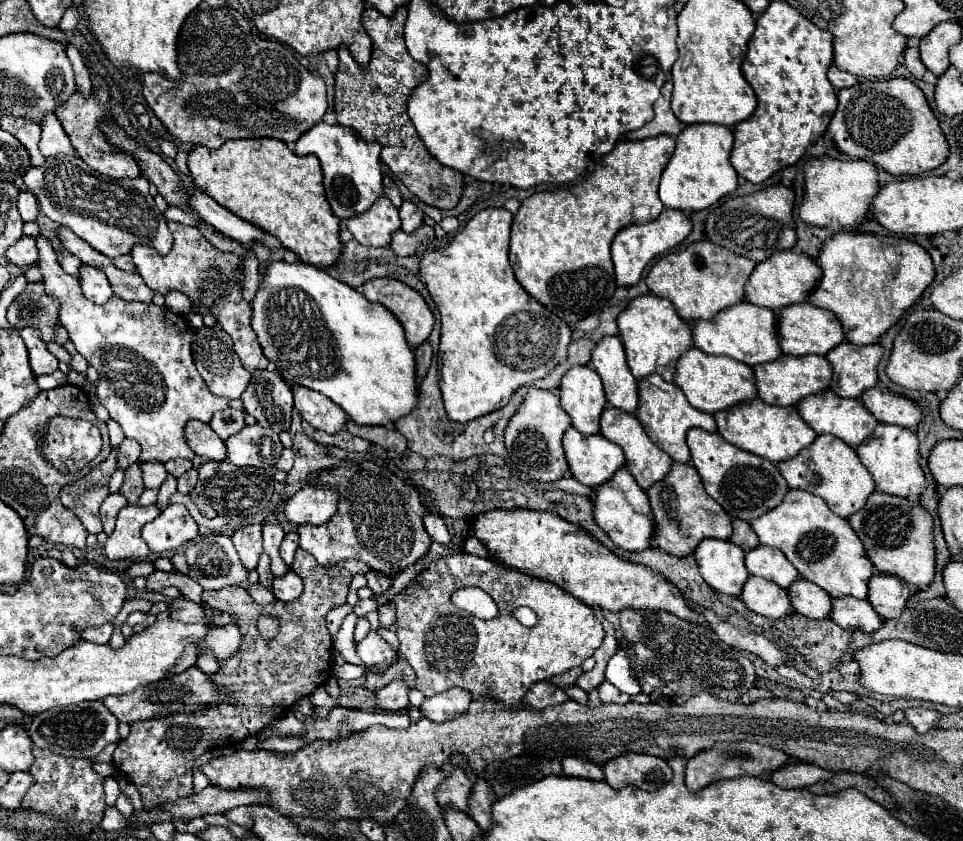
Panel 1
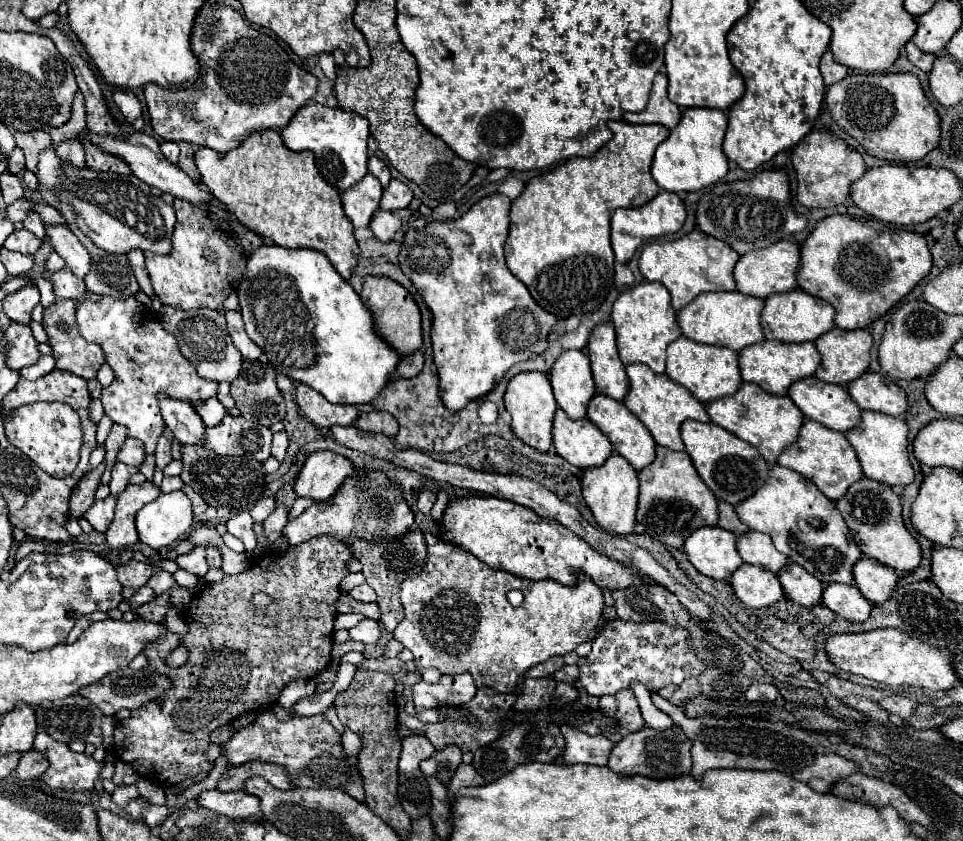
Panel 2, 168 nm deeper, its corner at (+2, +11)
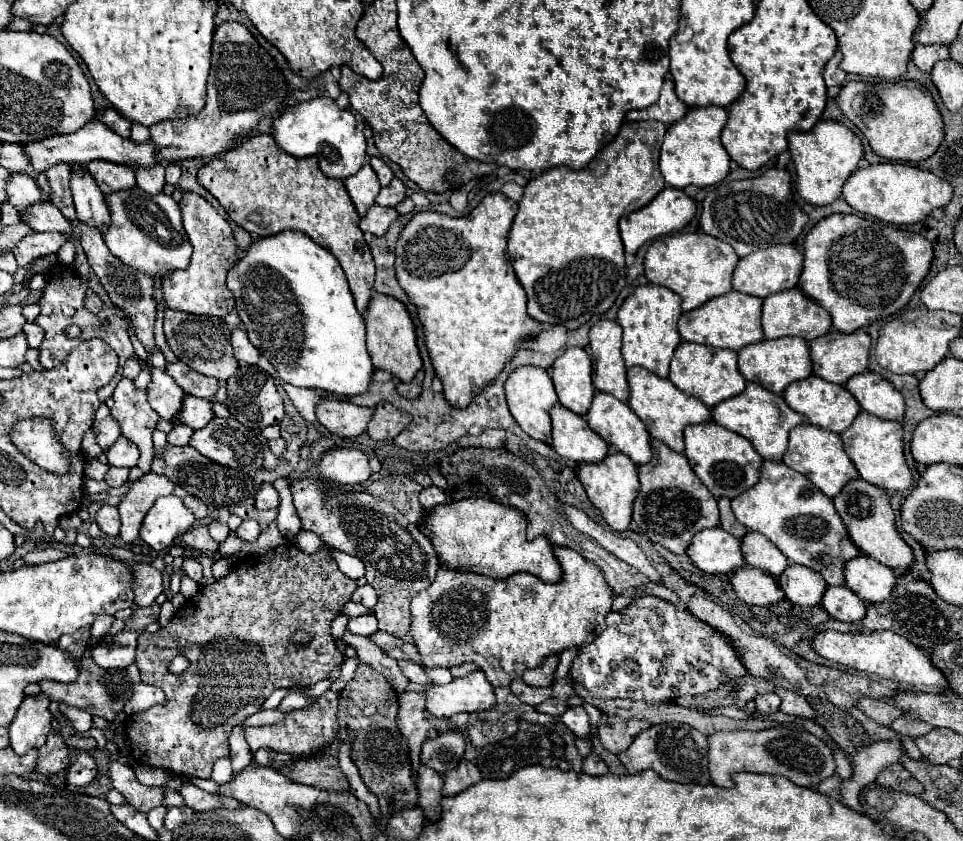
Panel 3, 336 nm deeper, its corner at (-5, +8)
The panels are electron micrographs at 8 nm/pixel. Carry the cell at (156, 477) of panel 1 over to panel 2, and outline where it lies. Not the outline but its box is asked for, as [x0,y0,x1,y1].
[117,439,145,467]

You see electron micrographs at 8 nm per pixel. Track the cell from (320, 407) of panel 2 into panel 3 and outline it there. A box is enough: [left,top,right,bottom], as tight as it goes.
[316,398,372,438]

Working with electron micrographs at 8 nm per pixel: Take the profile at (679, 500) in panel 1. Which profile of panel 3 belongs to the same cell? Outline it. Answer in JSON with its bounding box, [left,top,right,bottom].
[632,440,718,554]

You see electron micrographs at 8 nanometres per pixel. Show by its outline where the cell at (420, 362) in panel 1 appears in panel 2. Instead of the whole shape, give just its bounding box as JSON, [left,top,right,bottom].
[397,351,425,377]

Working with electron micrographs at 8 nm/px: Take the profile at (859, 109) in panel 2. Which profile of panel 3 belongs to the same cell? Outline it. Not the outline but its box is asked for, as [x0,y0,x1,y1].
[836,82,944,162]

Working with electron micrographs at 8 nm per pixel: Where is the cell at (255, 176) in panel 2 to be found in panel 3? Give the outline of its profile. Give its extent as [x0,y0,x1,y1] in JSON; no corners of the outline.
[200,134,376,314]

